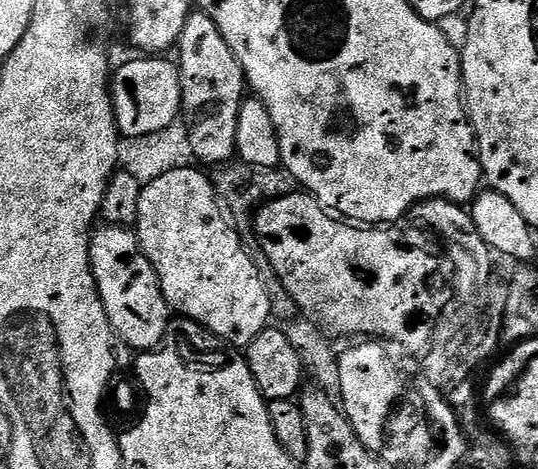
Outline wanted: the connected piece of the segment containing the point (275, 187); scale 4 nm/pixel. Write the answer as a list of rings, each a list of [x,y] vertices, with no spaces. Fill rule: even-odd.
[[[227,163],[215,168],[212,173],[212,180],[214,182],[214,194],[218,196],[218,203],[222,206],[222,212],[237,229],[238,236],[242,238],[244,251],[248,251],[248,259],[252,259],[252,267],[256,267],[256,271],[260,275],[260,283],[264,283],[264,291],[268,295],[268,303],[270,304],[271,318],[278,323],[293,321],[299,316],[296,303],[292,299],[292,295],[288,295],[284,291],[282,281],[276,275],[272,263],[268,263],[268,255],[264,255],[262,244],[251,233],[252,218],[256,210],[268,201],[275,201],[284,195],[299,192],[298,180],[288,170],[281,167],[252,167],[241,163]]]

